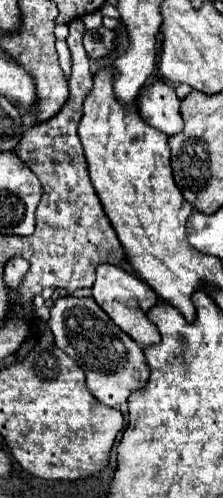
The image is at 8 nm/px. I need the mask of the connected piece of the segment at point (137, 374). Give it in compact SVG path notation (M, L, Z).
M62 296L50 310L48 320L56 346L64 350L86 374L88 390L106 406L120 410L134 390L142 390L148 380L148 364L142 348L122 332L92 298Z

